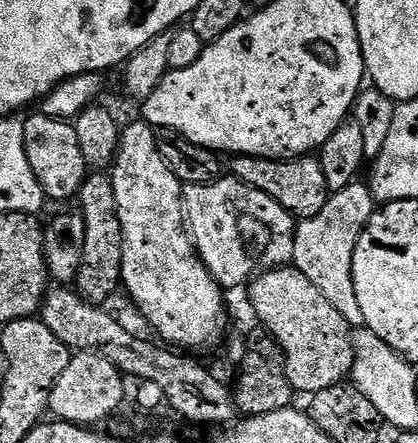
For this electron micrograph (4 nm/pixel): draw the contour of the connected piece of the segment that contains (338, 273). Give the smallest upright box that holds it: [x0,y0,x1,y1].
[293,182,376,330]

